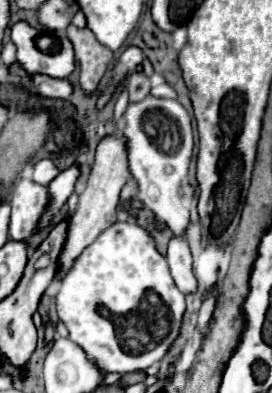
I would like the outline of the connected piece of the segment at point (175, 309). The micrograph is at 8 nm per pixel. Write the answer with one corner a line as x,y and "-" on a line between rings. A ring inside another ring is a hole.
132,220
114,222
74,260
55,302
57,311
63,311
69,339
80,344
104,372
120,374
160,362
178,338
186,310
184,294
174,284
166,258
156,250
154,238
-
122,318
124,340
120,340

